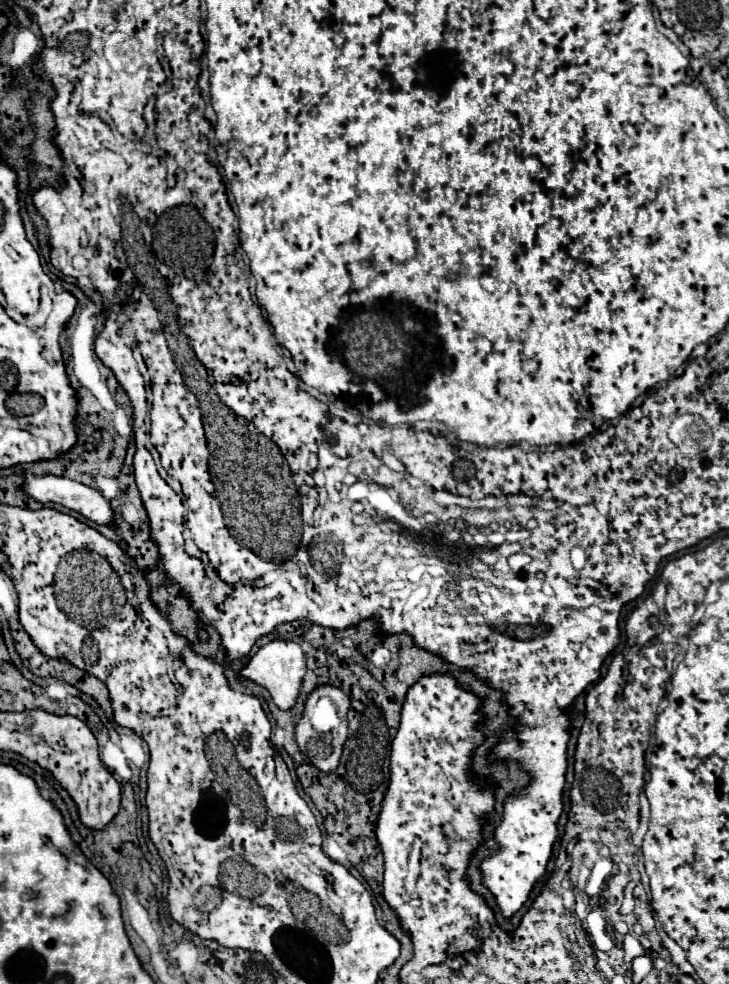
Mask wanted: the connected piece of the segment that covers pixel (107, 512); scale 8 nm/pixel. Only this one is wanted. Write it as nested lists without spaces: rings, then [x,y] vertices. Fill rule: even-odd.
[[[33,477],[25,491],[41,503],[59,503],[71,511],[77,511],[97,525],[111,525],[115,519],[109,501],[97,489],[67,477]]]

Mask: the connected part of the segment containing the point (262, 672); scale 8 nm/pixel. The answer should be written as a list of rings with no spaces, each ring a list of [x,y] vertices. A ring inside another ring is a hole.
[[[275,639],[275,641],[267,643],[267,645],[263,645],[249,659],[249,663],[239,671],[239,679],[253,681],[253,683],[265,687],[271,693],[271,699],[275,701],[275,705],[279,709],[291,709],[295,705],[303,675],[305,675],[305,663],[303,663],[301,647],[297,643],[293,643],[293,641],[281,641],[281,639]]]

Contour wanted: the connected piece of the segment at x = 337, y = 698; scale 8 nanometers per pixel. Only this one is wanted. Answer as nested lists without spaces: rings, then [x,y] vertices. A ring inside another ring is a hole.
[[[335,685],[315,687],[305,701],[305,709],[303,709],[301,719],[295,727],[295,739],[297,739],[301,753],[305,753],[311,759],[311,763],[321,771],[329,773],[329,771],[335,771],[339,765],[339,757],[341,757],[345,739],[347,739],[347,711],[349,711],[349,707],[351,707],[349,695],[345,695]]]

